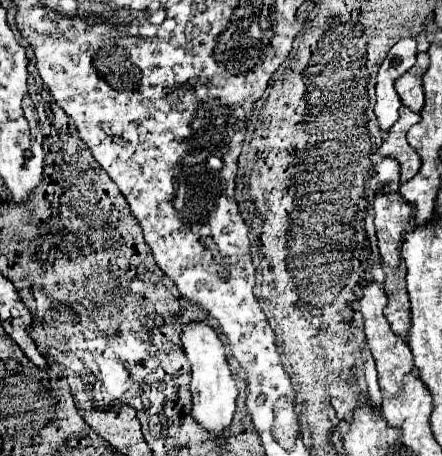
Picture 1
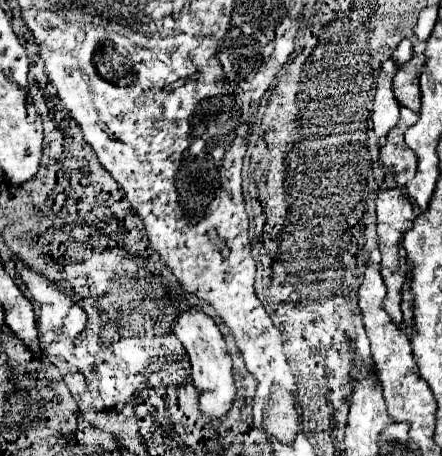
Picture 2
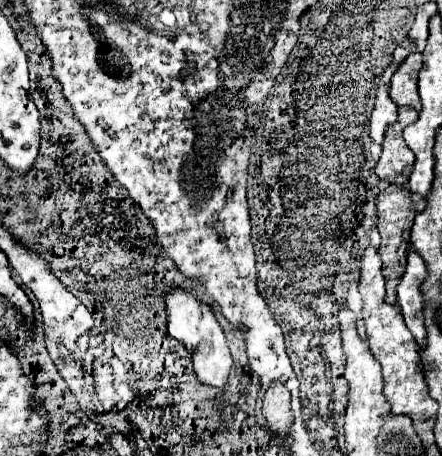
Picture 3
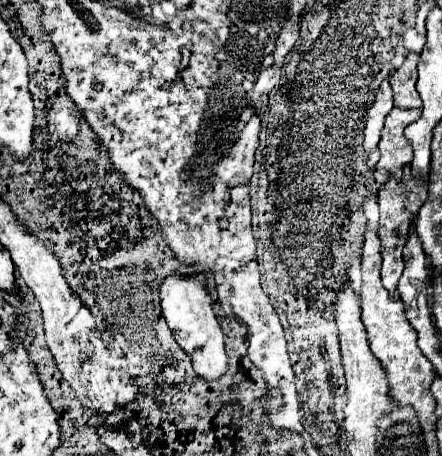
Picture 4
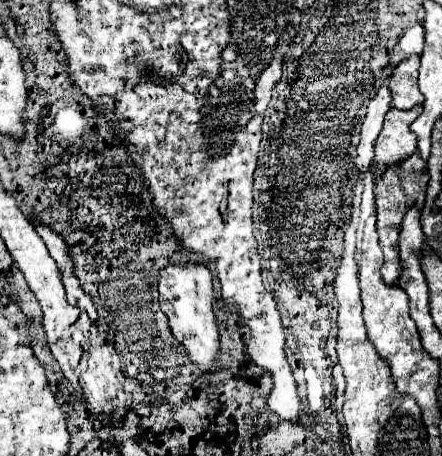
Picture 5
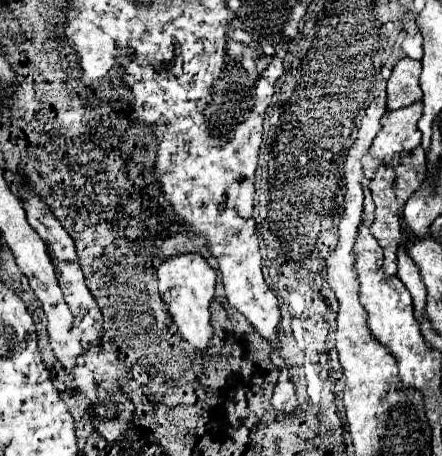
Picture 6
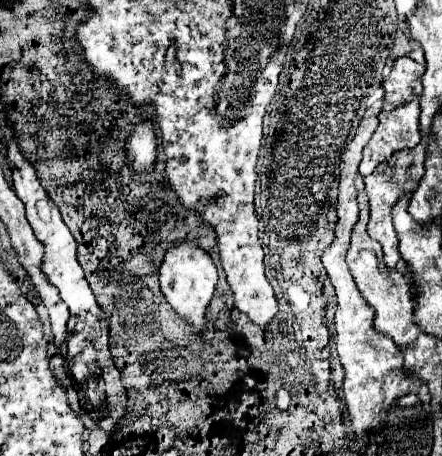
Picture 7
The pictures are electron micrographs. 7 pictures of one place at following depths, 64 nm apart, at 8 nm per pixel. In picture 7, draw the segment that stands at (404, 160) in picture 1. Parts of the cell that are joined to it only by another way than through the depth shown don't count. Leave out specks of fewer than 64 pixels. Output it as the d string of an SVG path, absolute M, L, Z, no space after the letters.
M420 98L396 110L380 112L378 118L380 126L376 128L372 140L364 148L360 174L368 176L380 162L388 160L394 152L414 148L422 138L418 118L420 118Z

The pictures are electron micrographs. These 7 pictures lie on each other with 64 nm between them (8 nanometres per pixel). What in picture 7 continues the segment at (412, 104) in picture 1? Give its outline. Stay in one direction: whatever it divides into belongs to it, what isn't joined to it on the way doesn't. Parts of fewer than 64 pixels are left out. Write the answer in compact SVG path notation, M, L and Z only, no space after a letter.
M404 56L394 62L390 76L382 82L384 88L384 110L394 110L418 98L422 94L420 78L424 74L424 64L414 62Z

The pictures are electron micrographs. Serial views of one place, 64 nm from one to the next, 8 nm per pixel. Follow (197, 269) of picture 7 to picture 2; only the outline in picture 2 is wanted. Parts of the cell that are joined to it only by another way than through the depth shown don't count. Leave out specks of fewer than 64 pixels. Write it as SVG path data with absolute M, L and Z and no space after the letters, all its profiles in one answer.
M196 310L184 312L174 322L172 330L188 352L188 358L192 364L192 382L200 394L198 396L200 412L212 420L224 418L236 398L236 386L234 386L234 376L232 376L232 360L226 350L226 342L222 338L222 332L218 330L216 322L210 316L196 312Z

